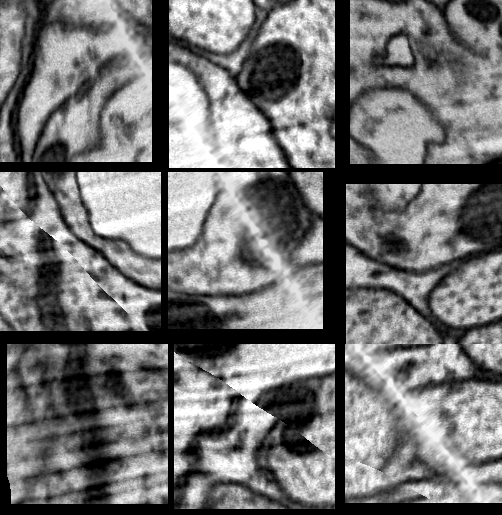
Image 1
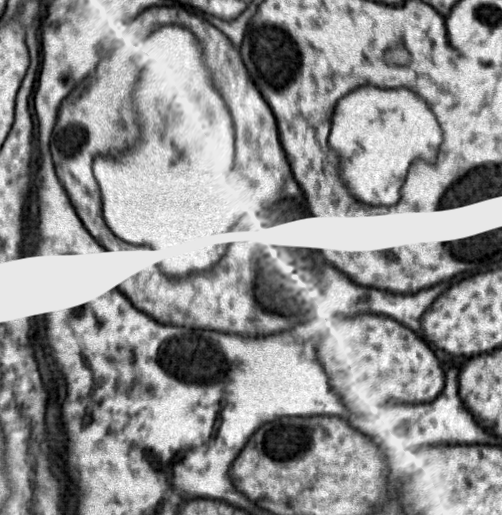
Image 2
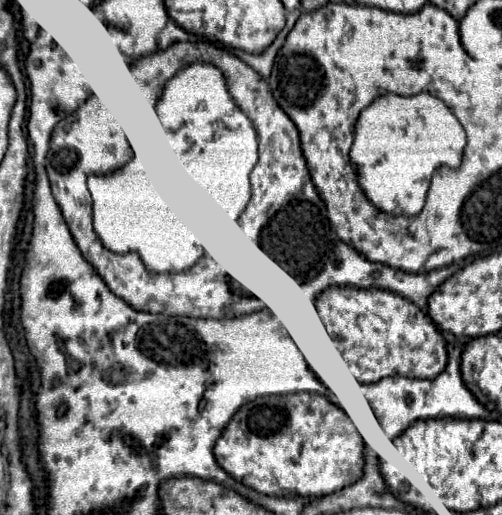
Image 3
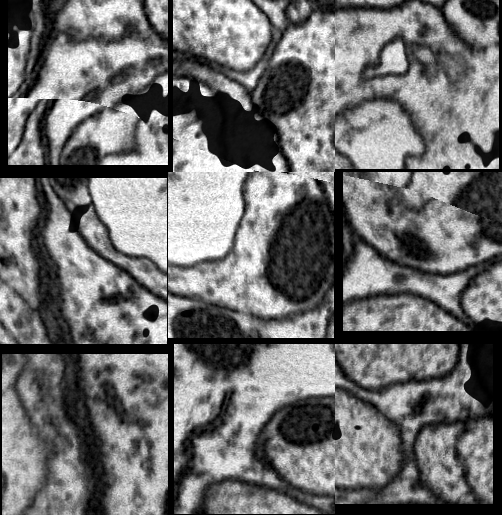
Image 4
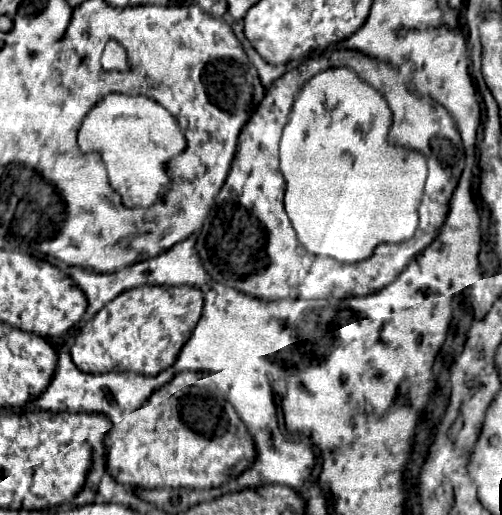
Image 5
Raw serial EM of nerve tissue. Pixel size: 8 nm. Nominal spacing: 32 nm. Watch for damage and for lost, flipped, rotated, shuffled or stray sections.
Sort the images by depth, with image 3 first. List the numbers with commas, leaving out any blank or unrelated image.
3, 2, 5, 1, 4

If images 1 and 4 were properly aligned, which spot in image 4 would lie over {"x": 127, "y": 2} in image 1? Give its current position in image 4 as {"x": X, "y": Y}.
{"x": 161, "y": 23}

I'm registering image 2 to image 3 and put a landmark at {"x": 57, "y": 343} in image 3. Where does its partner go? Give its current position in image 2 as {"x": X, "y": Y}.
{"x": 82, "y": 361}

